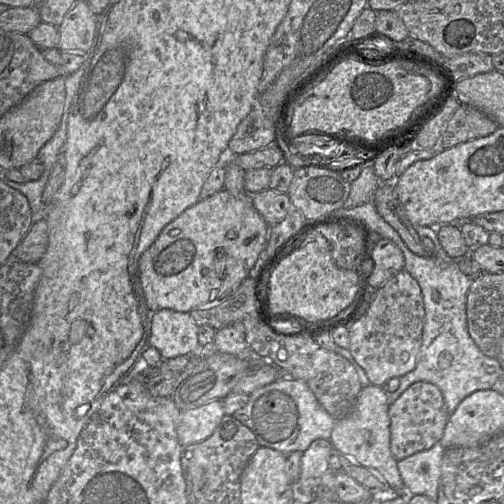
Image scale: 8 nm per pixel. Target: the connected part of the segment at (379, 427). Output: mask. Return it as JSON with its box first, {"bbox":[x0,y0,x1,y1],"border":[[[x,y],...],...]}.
{"bbox":[330,387,405,493],"border":[[[362,387],[352,411],[343,419],[335,421],[330,442],[339,453],[349,456],[363,467],[374,469],[385,480],[391,492],[405,493],[397,460],[390,449],[389,403],[382,387]]]}

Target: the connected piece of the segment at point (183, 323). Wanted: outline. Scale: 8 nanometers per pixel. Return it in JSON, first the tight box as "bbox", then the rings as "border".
{"bbox":[148,309,200,359],"border":[[[162,309],[152,313],[148,344],[156,348],[163,359],[193,354],[200,349],[198,330],[199,326],[196,325],[190,313]]]}

